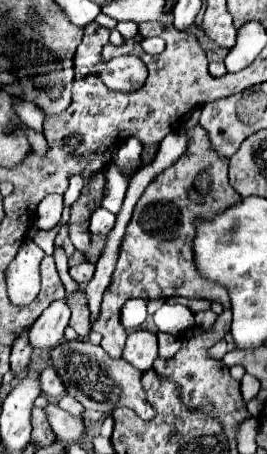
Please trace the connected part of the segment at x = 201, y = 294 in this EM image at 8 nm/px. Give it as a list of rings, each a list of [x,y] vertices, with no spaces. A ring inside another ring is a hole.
[[[196,124],[194,128],[186,128],[186,136],[188,136],[186,152],[148,184],[142,198],[134,206],[132,220],[126,228],[126,236],[120,246],[120,256],[112,282],[104,292],[100,318],[92,326],[92,330],[98,330],[102,334],[100,346],[112,358],[120,358],[120,350],[124,350],[124,342],[128,336],[124,326],[120,324],[120,310],[124,302],[130,298],[148,298],[144,280],[140,278],[174,278],[174,296],[204,298],[210,302],[220,300],[224,308],[230,306],[230,296],[226,288],[222,288],[222,284],[214,284],[212,280],[198,276],[198,268],[194,264],[194,248],[192,248],[196,232],[194,220],[204,220],[206,216],[218,216],[218,212],[224,212],[226,208],[230,208],[230,204],[238,204],[238,200],[242,198],[228,182],[228,160],[220,158],[214,152],[214,148],[210,148],[206,130]],[[202,170],[210,174],[212,186],[210,194],[204,196],[204,204],[194,204],[188,198],[188,188],[192,188],[196,174]]]

